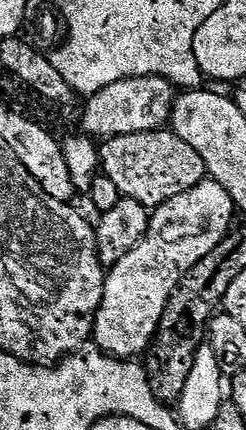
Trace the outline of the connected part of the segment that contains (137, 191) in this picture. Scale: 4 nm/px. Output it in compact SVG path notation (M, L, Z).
M161 128L107 137L100 146L100 170L116 184L119 195L134 198L147 209L154 210L205 179L205 167L196 157L191 146L178 143L171 129Z

